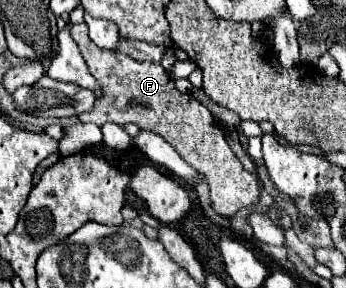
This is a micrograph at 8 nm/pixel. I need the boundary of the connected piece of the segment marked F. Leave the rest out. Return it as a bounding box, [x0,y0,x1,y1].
[70,25,260,217]

